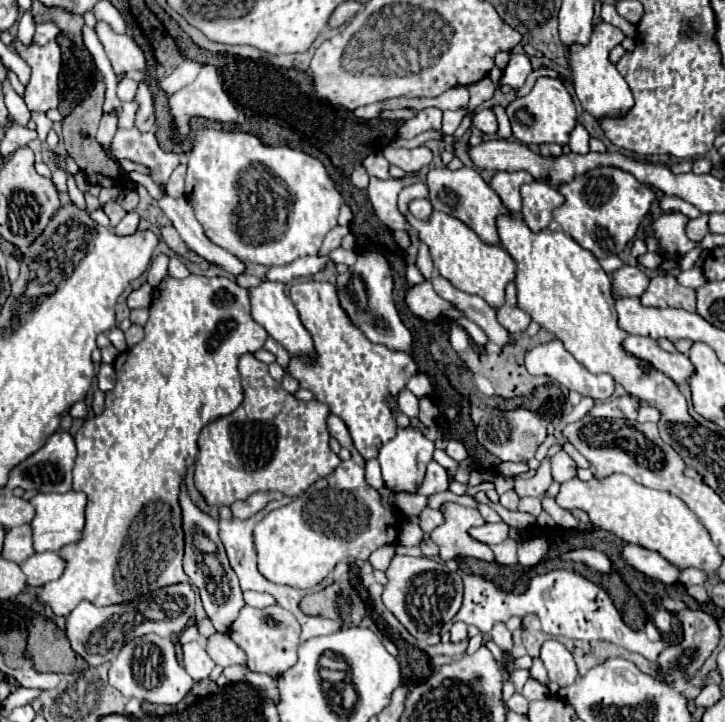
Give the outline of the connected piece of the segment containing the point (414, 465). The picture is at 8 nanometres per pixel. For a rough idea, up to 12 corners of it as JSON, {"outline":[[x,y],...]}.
{"outline":[[397,429],[379,451],[383,481],[415,495],[433,461],[433,441]]}

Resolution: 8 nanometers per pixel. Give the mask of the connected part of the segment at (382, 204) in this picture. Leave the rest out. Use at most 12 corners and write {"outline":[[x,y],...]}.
{"outline":[[369,181],[377,217],[393,231],[411,229],[397,209],[399,191],[417,181]]}

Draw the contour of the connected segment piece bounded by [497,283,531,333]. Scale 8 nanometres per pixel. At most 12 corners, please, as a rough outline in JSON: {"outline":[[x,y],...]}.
{"outline":[[515,285],[505,289],[497,321],[509,333],[523,333],[531,317],[517,307]]}

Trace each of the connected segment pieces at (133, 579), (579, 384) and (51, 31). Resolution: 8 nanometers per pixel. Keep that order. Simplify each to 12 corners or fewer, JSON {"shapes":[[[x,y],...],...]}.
{"shapes":[[[163,277],[75,435],[85,529],[37,601],[183,583],[179,493],[263,347],[247,289]],[[559,339],[525,357],[547,375],[593,399],[613,393],[613,377],[589,373]],[[53,21],[37,25],[35,41],[45,45],[59,35]]]}

